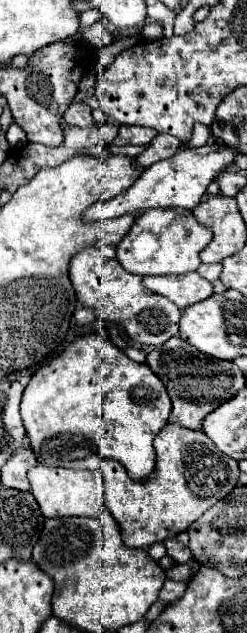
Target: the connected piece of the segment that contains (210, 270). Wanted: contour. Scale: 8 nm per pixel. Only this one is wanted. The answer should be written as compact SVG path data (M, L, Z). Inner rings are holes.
M214 263L214 265L200 265L198 267L198 273L204 277L204 279L208 279L208 281L216 281L218 277L220 277L220 271L222 271L222 265L220 263Z

